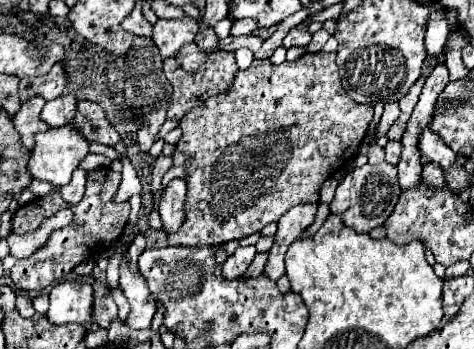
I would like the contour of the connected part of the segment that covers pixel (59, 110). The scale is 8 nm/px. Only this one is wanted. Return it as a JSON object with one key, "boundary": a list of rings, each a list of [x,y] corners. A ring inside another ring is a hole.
{"boundary":[[[65,94],[45,102],[41,120],[47,122],[51,128],[59,128],[71,122],[75,118],[75,112],[77,112],[77,98],[73,94]]]}

